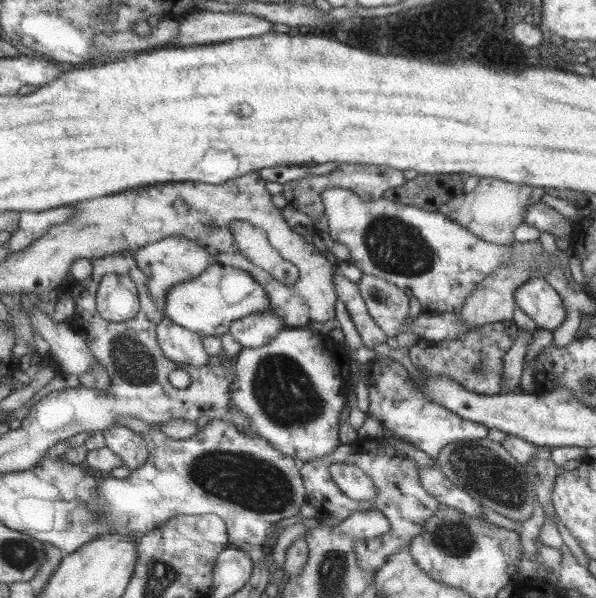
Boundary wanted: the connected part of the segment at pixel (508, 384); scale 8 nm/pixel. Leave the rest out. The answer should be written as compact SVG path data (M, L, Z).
M520 330L518 337L514 340L514 344L509 351L504 355L504 366L502 374L502 388L504 393L513 391L517 388L519 390L520 377L523 374L524 359L526 359L526 352L530 343L532 343L532 334L527 330Z

